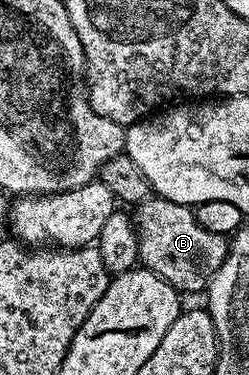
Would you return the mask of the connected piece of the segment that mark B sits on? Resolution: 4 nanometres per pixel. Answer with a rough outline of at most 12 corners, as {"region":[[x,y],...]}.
{"region":[[152,195],[130,214],[139,265],[202,294],[228,238]]}

